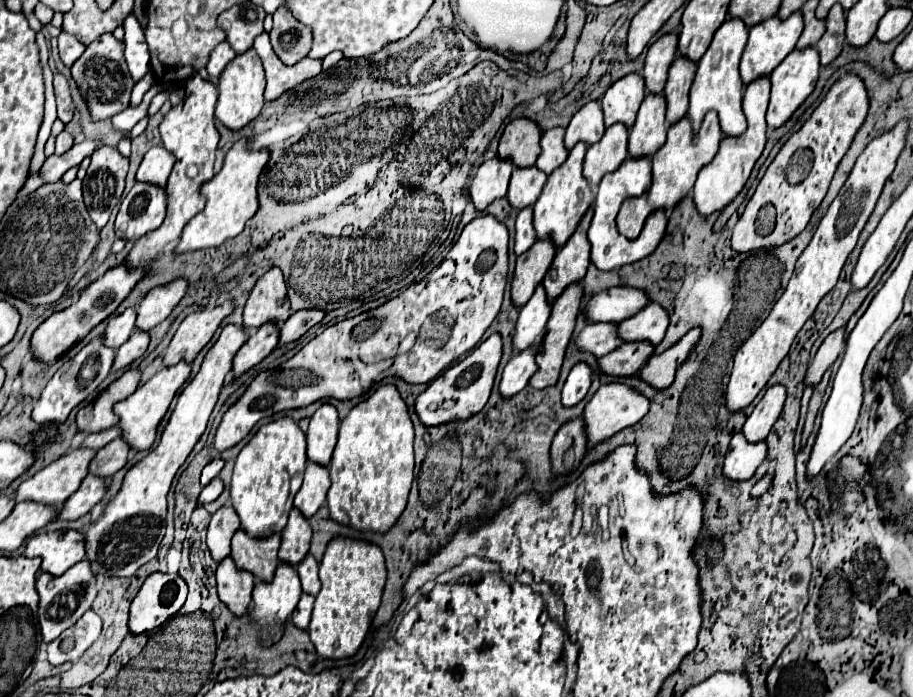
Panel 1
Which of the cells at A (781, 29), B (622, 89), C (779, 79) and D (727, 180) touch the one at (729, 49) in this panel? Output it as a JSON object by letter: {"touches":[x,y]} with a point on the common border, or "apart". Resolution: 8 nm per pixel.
{"A":{"touches":[740,58]},"B":"apart","C":"apart","D":{"touches":[743,114]}}

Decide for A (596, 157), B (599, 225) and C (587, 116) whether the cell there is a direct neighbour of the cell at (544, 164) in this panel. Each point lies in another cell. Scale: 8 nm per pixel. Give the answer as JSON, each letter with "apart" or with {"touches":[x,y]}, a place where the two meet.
{"A":"apart","B":"apart","C":{"touches":[563,140]}}

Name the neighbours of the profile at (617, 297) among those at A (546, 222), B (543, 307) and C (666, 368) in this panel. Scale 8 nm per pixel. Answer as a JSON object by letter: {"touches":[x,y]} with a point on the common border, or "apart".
{"A":"apart","B":"apart","C":"apart"}

